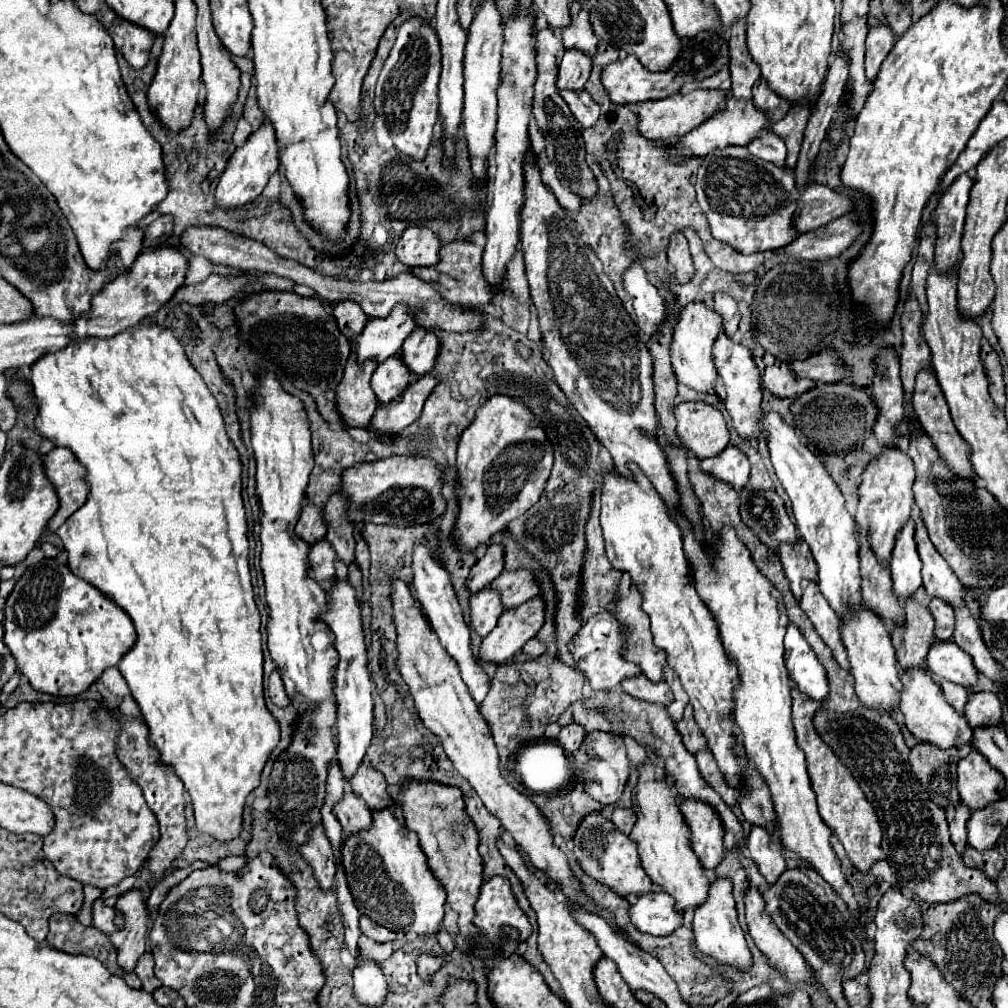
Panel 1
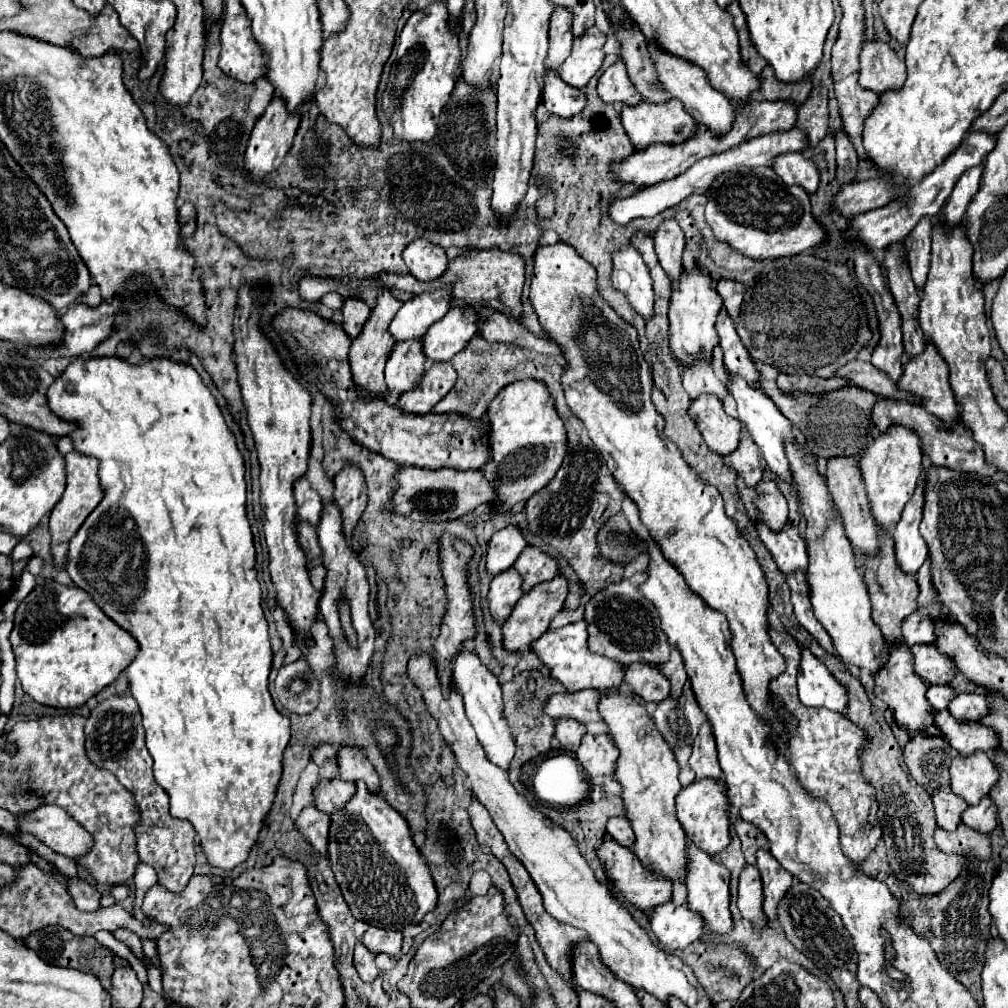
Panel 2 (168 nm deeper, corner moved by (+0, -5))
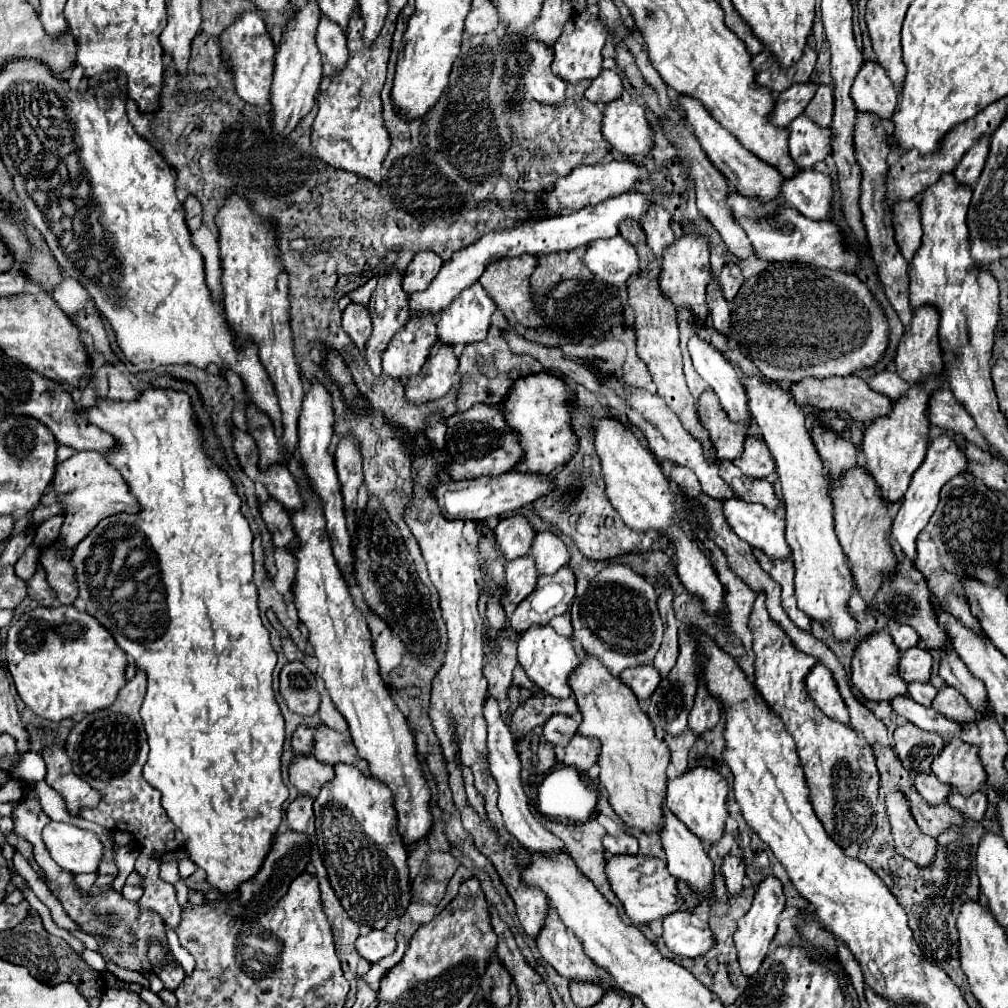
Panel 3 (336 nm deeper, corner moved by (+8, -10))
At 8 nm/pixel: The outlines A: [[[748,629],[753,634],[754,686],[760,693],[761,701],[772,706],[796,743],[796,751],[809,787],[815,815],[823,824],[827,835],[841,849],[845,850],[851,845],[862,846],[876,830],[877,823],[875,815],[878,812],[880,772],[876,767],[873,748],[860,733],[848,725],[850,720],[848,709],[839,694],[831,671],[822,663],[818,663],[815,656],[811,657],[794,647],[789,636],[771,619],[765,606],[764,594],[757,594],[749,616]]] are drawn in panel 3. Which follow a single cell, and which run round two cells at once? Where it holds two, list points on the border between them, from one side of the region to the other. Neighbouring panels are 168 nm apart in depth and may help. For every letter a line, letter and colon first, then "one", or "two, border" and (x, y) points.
A: two, border (817, 661), (804, 676), (803, 686), (805, 692), (825, 714), (834, 720), (847, 724)

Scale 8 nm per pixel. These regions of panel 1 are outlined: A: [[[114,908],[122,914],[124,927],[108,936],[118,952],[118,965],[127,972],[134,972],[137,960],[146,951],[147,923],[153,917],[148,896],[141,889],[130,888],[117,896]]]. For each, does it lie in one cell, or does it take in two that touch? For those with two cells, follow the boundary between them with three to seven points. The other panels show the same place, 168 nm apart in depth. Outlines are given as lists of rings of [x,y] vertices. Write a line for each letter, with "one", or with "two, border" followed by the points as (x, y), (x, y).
A: one

